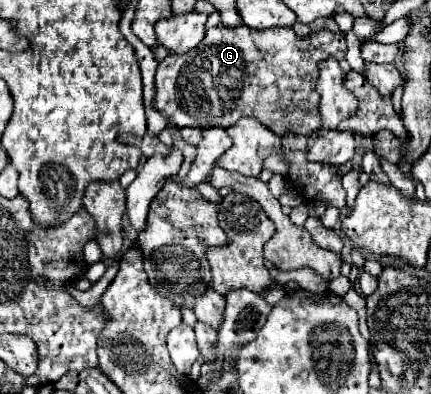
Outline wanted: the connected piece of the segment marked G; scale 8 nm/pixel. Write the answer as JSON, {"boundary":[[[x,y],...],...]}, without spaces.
{"boundary":[[[207,28],[201,46],[189,50],[189,54],[169,54],[159,62],[151,104],[179,128],[229,128],[241,116],[253,116],[281,138],[289,134],[309,136],[321,128],[319,94],[315,90],[317,62],[329,56],[343,60],[345,52],[345,36],[331,30],[299,38],[291,28]]]}

